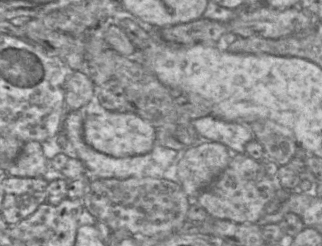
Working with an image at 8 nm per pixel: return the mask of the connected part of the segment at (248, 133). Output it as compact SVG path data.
M206 116L192 121L201 140L225 145L232 153L244 154L246 144L254 138L251 128L240 123Z

